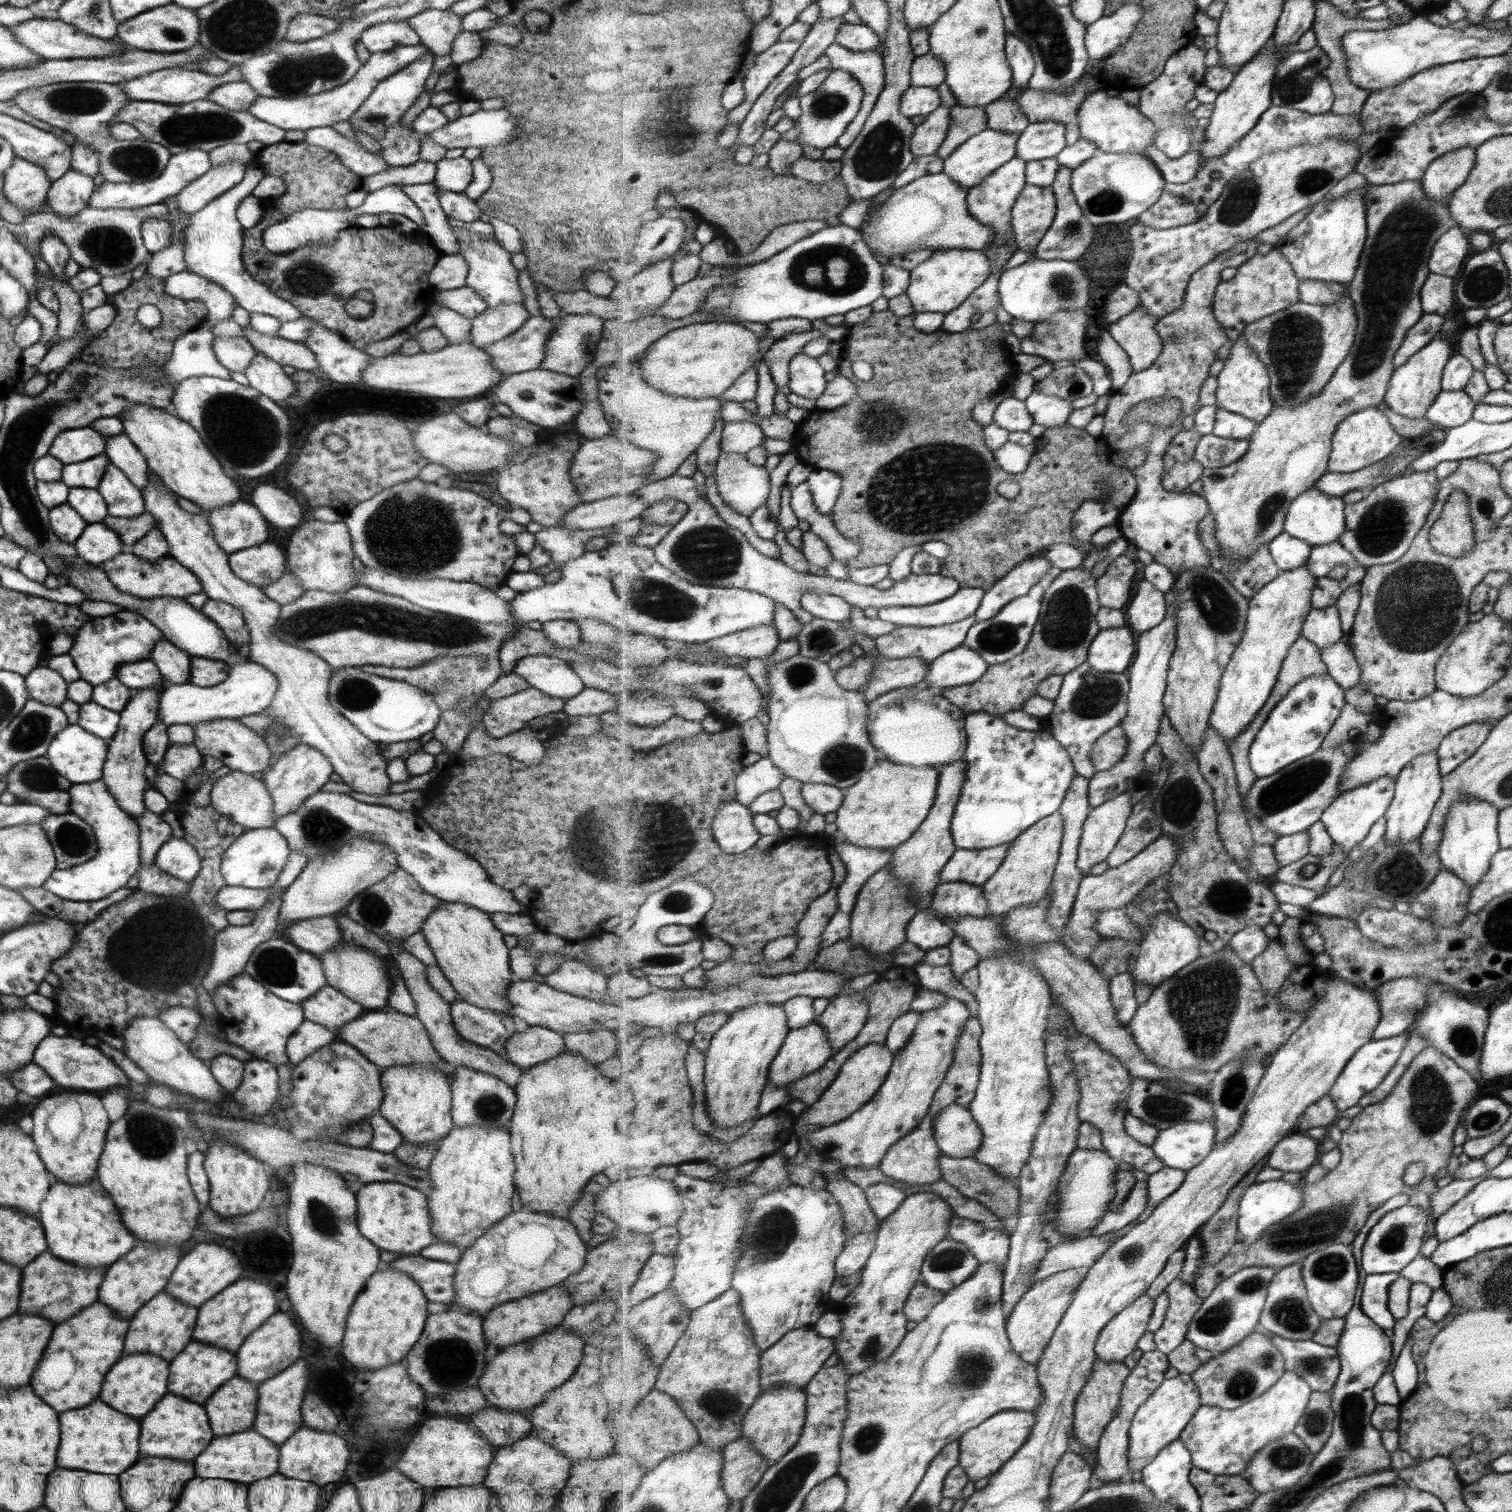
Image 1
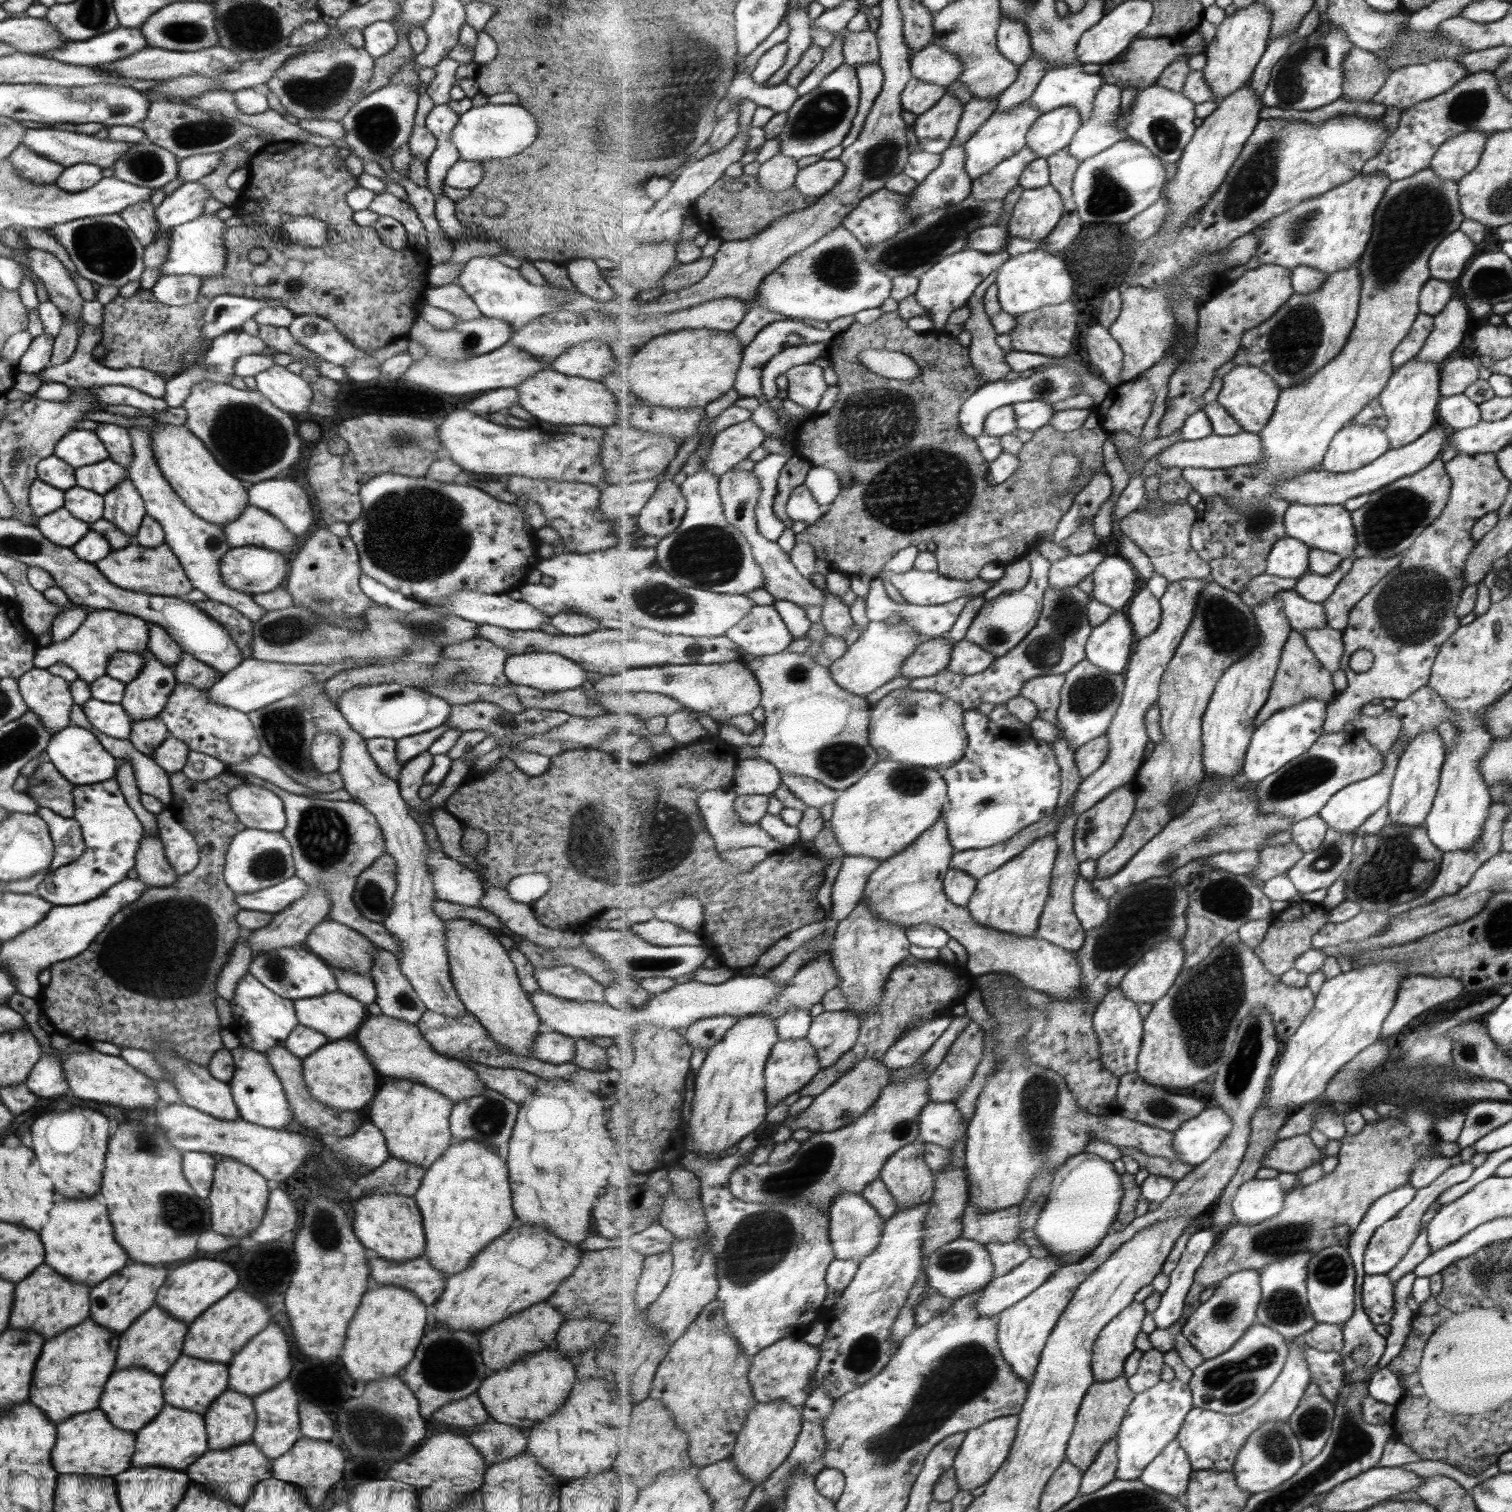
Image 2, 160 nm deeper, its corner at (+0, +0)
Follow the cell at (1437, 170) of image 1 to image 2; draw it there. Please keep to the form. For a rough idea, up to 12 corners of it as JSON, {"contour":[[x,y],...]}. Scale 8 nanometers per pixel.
{"contour":[[1465,130],[1444,140],[1428,166],[1459,180],[1478,163],[1485,133]]}

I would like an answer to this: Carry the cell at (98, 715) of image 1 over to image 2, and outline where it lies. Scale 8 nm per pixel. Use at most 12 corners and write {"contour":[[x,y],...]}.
{"contour":[[90,698],[80,708],[105,736],[128,738],[132,722],[119,703]]}

